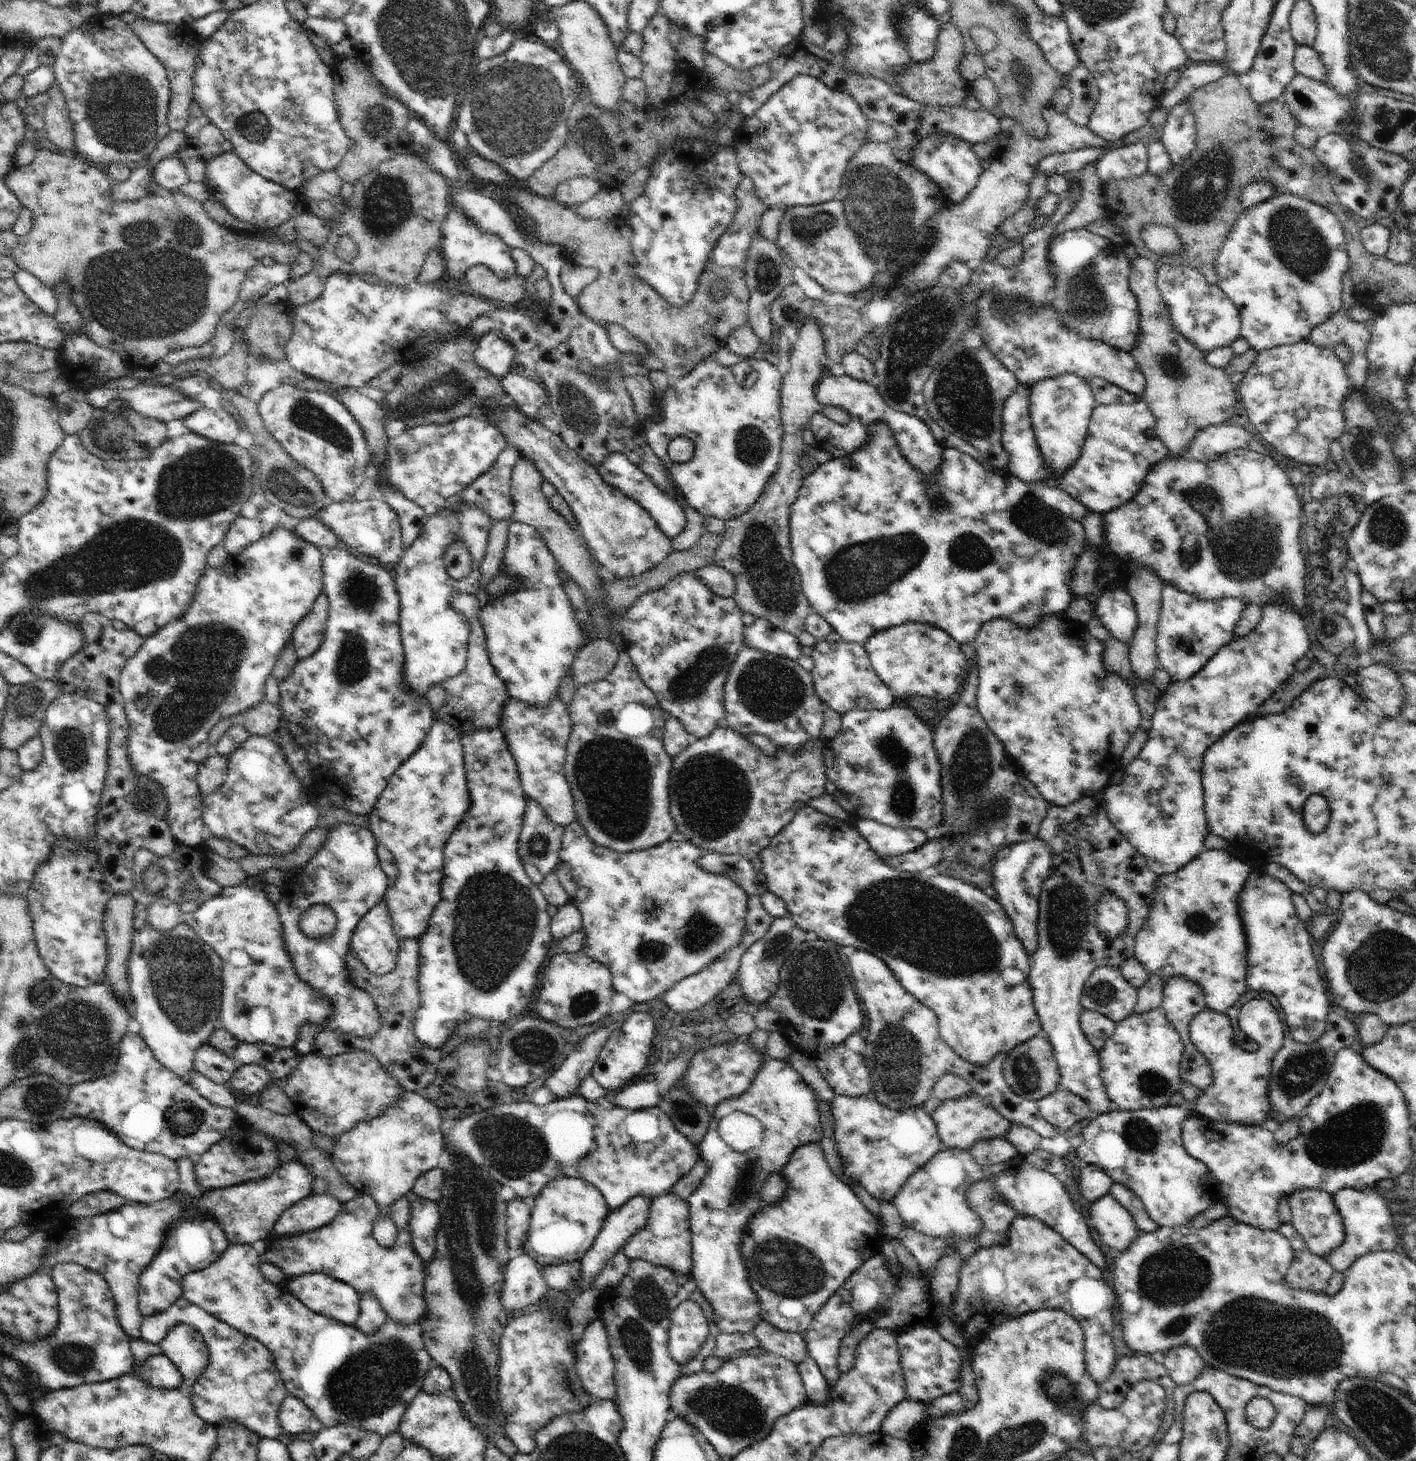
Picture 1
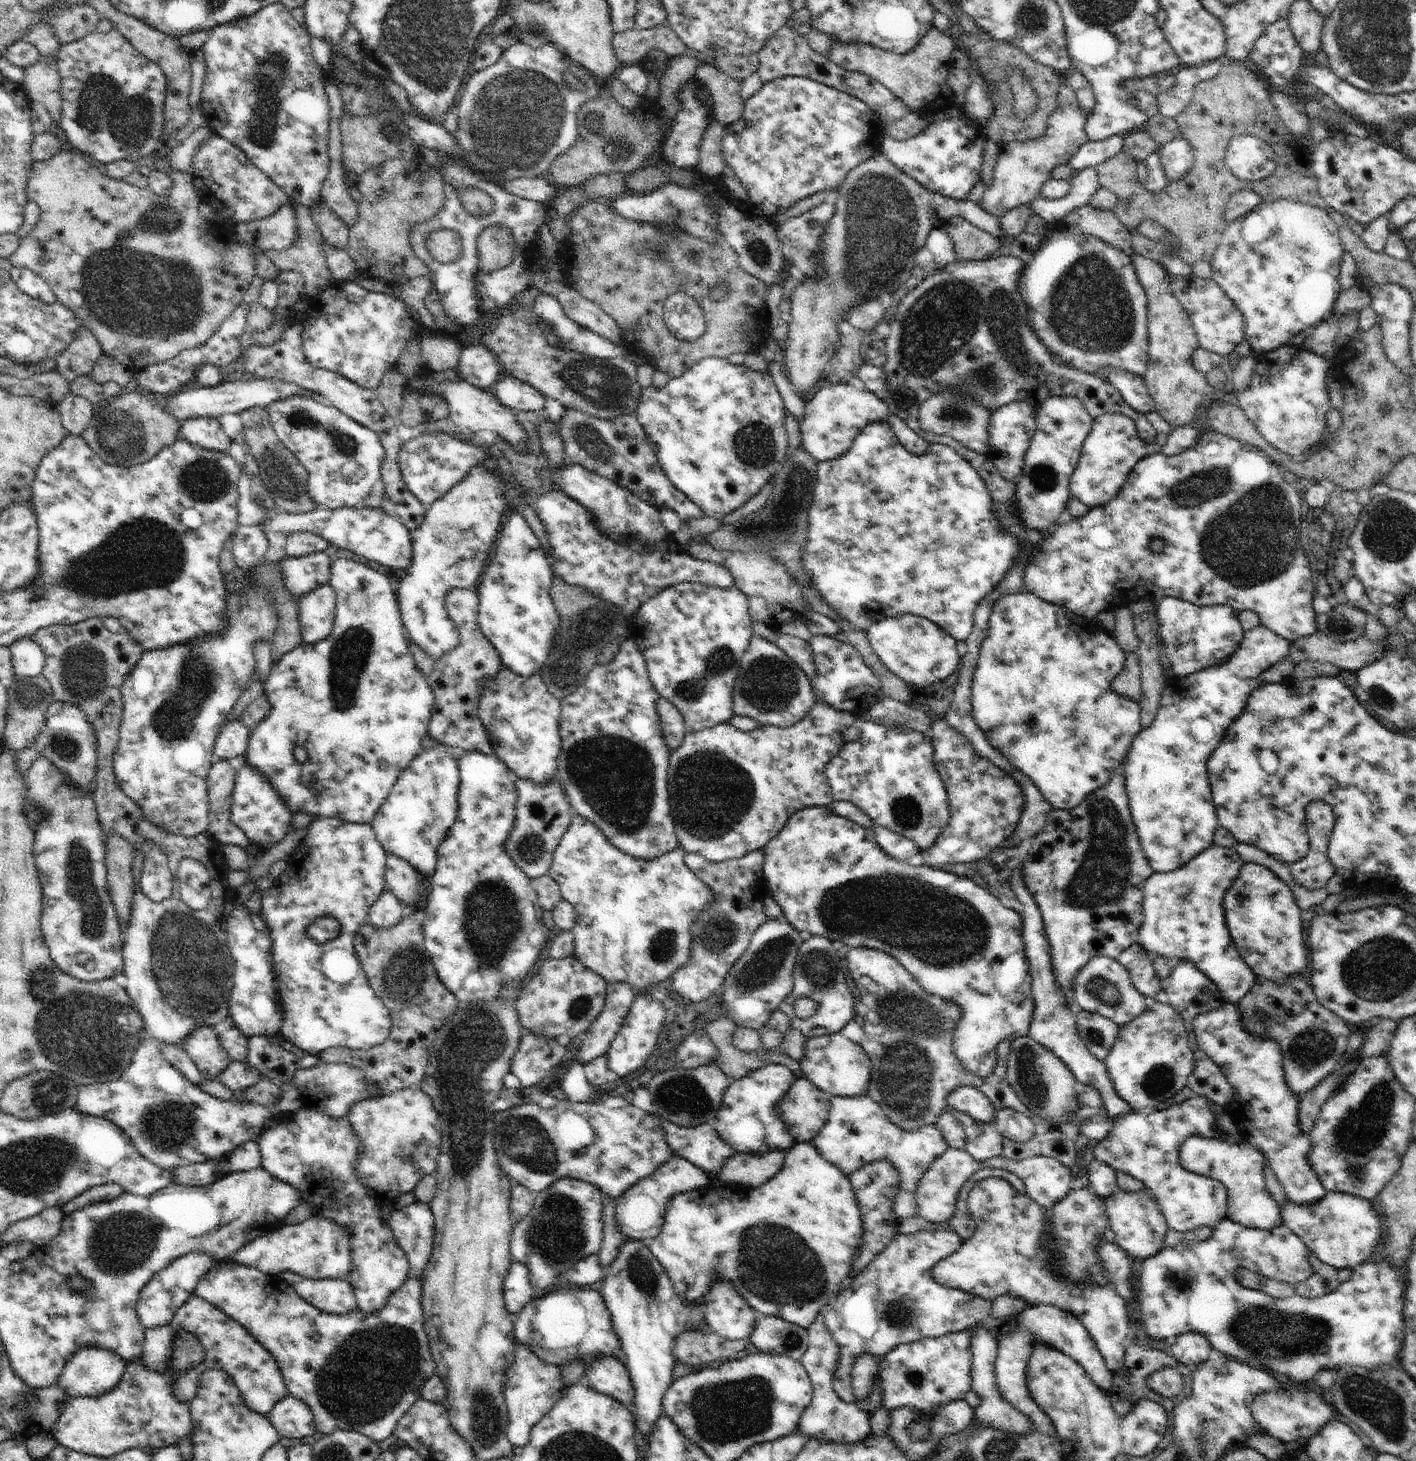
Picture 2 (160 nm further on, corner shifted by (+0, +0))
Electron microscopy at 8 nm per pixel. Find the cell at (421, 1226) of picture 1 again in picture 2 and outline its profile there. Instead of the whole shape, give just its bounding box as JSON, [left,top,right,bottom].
[193,1202,434,1442]

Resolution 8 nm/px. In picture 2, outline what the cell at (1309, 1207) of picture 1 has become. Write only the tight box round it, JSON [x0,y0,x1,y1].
[1189,1003,1327,1205]

